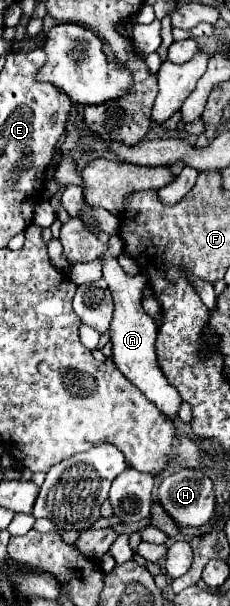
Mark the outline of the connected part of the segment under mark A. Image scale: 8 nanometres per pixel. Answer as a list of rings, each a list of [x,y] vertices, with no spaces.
[[[104,255],[102,261],[102,277],[108,283],[108,289],[112,291],[114,299],[114,315],[112,323],[108,329],[110,343],[112,343],[112,359],[120,367],[122,375],[130,379],[158,409],[168,415],[170,419],[176,419],[178,407],[180,407],[180,395],[178,391],[164,379],[162,369],[158,367],[156,361],[156,351],[154,351],[154,339],[156,339],[156,325],[150,315],[142,309],[142,289],[146,287],[146,275],[128,275],[124,269],[118,265],[118,259],[112,255]]]

